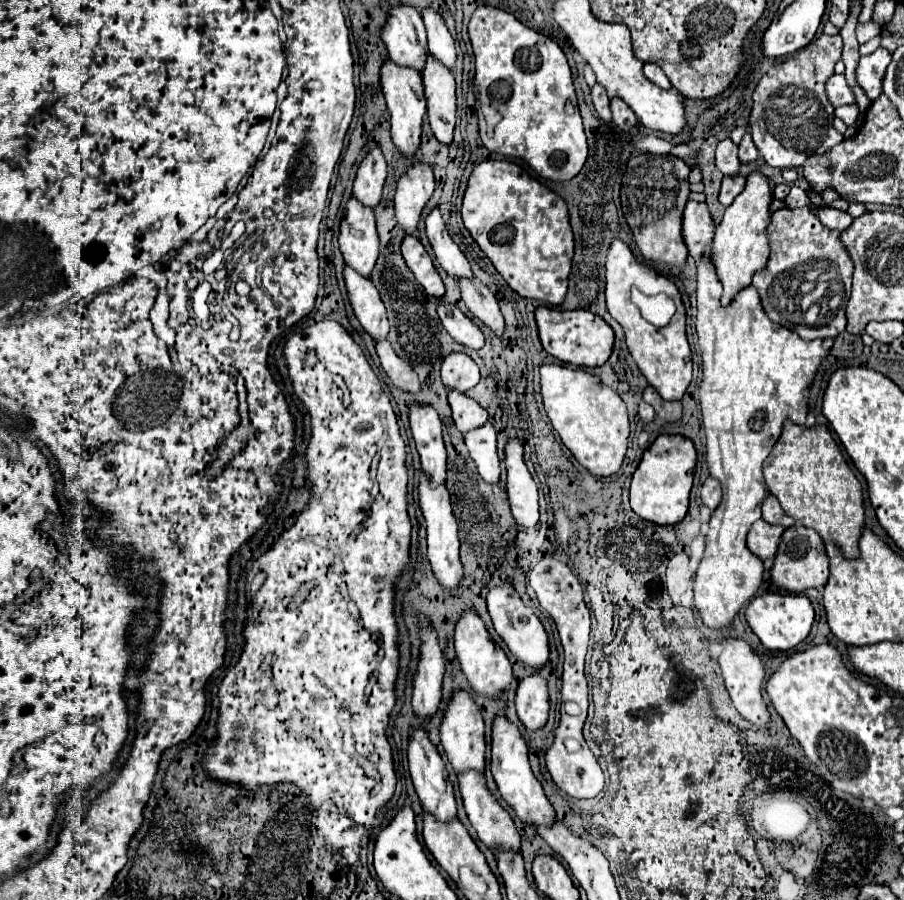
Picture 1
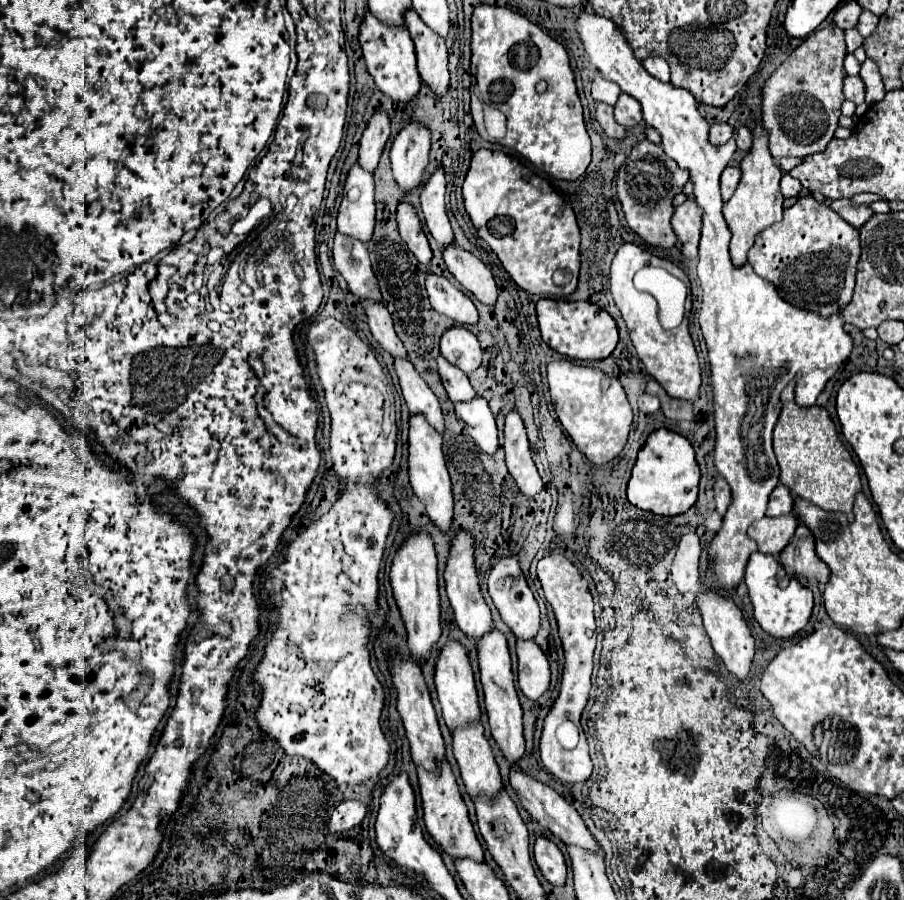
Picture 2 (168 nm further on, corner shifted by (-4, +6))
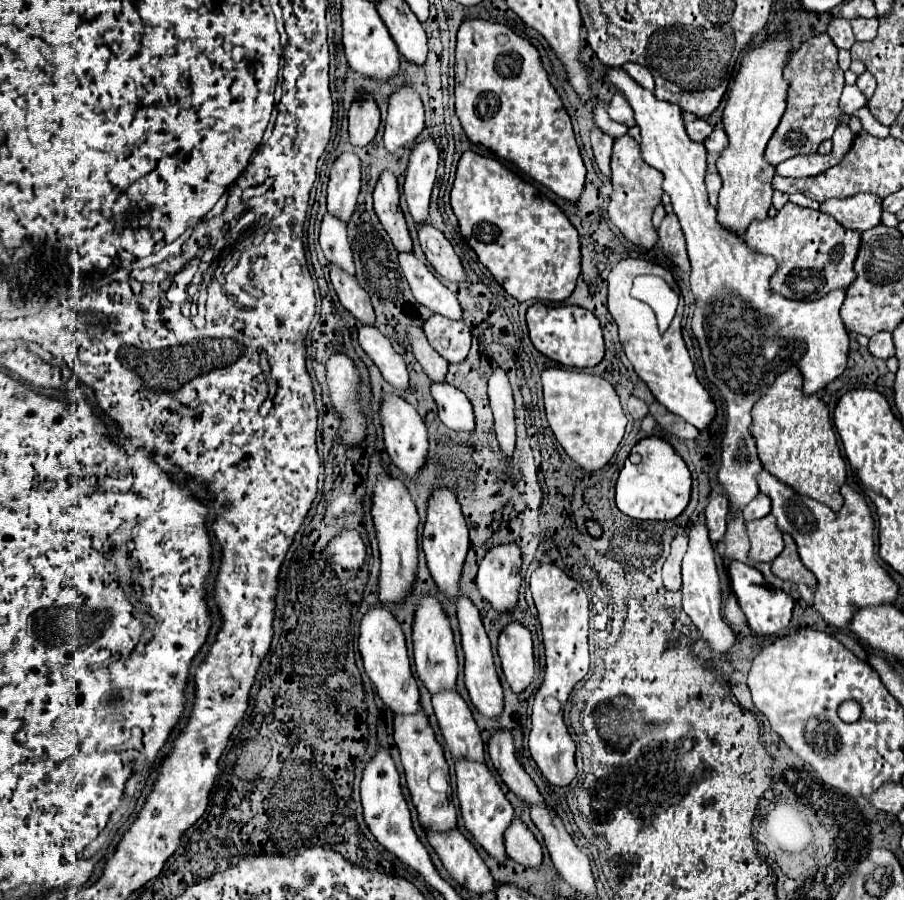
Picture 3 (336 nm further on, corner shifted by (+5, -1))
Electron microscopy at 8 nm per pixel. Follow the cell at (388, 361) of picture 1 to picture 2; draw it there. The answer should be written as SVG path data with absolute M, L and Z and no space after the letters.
M362 300L362 306L368 316L368 324L370 324L370 330L372 330L372 336L376 338L376 342L392 356L406 356L406 348L394 332L392 316L386 310L386 306L382 302L374 302L374 300Z

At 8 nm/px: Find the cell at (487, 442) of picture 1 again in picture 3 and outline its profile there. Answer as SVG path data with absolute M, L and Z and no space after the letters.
M433 383L431 395L437 403L439 419L445 423L445 427L463 433L475 433L473 405L463 391L449 383Z

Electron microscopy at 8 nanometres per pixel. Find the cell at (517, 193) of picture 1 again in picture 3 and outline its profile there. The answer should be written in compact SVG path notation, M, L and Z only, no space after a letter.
M465 151L459 159L455 183L451 189L451 207L459 219L461 235L473 247L479 261L491 271L495 281L511 297L515 297L517 301L563 301L573 293L575 281L581 271L577 229L553 201L549 201L549 207L543 207L539 191L531 183L523 181L517 173L509 171L503 163L491 157L481 157L475 151Z

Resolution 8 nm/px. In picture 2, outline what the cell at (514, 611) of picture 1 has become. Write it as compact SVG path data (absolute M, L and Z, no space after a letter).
M506 556L502 558L498 564L492 566L490 574L488 574L488 592L490 598L494 600L494 606L498 608L502 620L512 628L512 632L516 634L516 638L534 638L540 630L540 610L538 604L534 600L534 594L528 588L526 576L518 566L518 556Z

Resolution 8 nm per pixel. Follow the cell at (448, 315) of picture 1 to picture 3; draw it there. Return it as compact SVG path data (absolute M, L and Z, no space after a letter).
M401 253L399 263L415 299L421 305L431 309L433 313L445 315L447 319L463 317L463 309L457 297L429 271L425 263L421 263L413 253Z

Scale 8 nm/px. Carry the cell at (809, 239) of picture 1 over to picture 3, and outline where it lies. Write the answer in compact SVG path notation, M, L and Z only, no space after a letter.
M787 203L773 219L753 221L745 231L745 245L761 255L771 255L777 261L777 271L771 277L771 289L787 299L821 299L829 291L847 289L853 279L853 261L859 249L861 233L841 227L829 215L811 207Z

